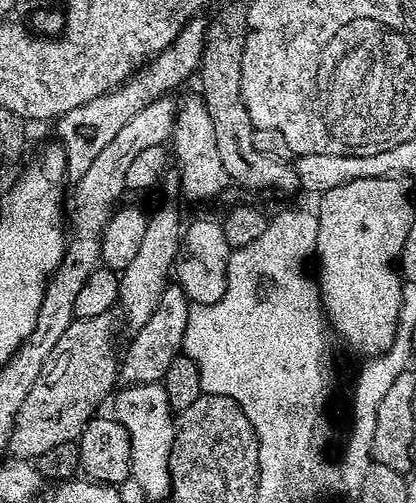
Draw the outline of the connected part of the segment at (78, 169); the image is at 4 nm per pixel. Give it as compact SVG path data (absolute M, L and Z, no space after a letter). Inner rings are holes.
M202 18L190 19L181 29L181 33L168 47L150 60L142 69L135 72L127 82L122 83L115 90L95 97L85 105L73 109L69 113L60 115L54 124L55 131L59 134L59 143L63 146L62 162L65 164L65 175L68 180L78 181L85 177L89 165L93 165L101 149L105 149L113 137L125 126L129 117L141 113L145 105L154 99L164 98L174 87L179 87L187 78L194 76L199 70L199 62L203 59L203 37L205 23Z

